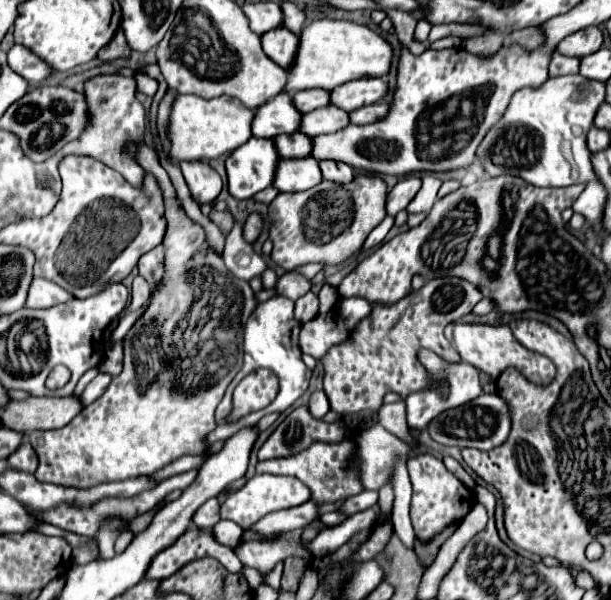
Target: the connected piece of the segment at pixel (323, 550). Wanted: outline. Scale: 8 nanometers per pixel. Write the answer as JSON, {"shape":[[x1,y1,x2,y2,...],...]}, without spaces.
{"shape":[[371,506,363,512,357,512,349,518,345,518,341,524,325,528,323,532,317,534,317,538,309,544,303,544,305,548,309,548,315,556,327,556,331,552,335,552,337,548,341,548,343,544,347,544,357,532,361,530,369,530,371,522,375,522,375,518,379,516,379,506]]}

